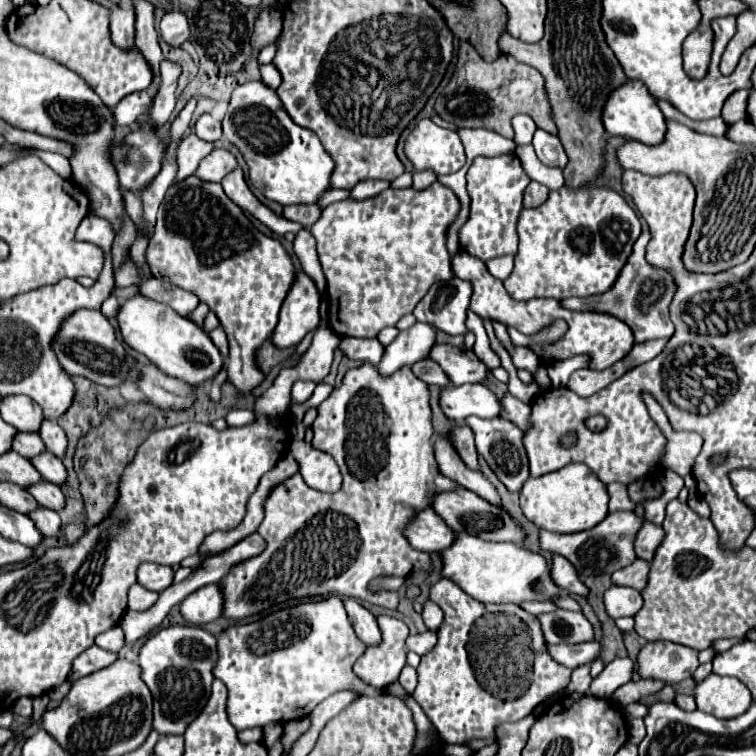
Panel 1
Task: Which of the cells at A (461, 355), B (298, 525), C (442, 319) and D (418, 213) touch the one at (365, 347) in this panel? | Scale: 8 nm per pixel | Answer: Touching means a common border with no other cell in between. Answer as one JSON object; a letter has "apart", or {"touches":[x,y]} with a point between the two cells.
{"A":"apart","B":{"touches":[368,363]},"C":"apart","D":{"touches":[358,337]}}

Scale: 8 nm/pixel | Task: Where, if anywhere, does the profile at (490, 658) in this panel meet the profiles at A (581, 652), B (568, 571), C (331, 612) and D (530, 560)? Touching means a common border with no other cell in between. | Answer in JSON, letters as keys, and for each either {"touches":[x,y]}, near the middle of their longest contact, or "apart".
{"A":{"touches":[556,661]},"B":"apart","C":"apart","D":{"touches":[474,597]}}

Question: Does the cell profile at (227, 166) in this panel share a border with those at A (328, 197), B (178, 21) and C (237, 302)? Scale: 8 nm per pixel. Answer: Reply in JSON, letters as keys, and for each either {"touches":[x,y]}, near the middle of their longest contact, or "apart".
{"A":"apart","B":"apart","C":{"touches":[206,181]}}

